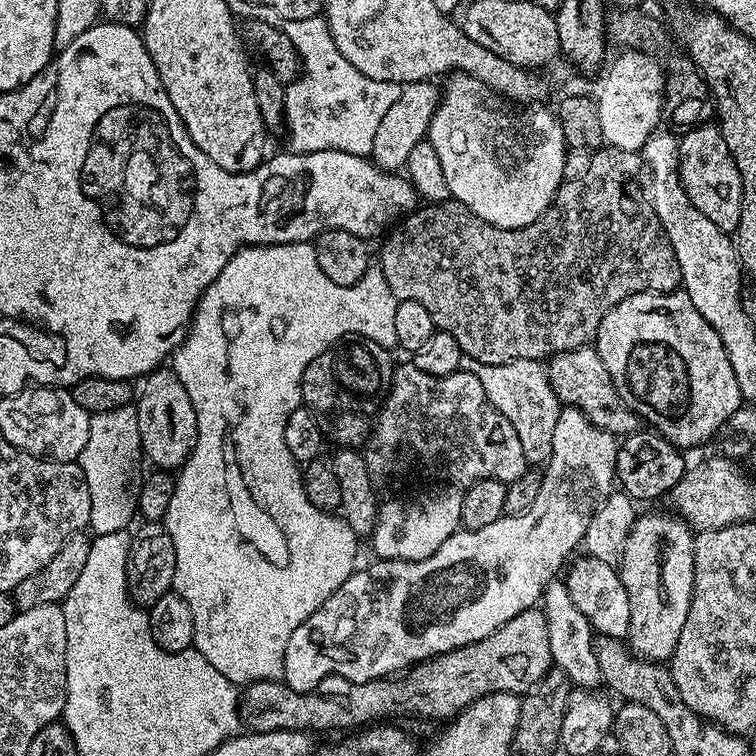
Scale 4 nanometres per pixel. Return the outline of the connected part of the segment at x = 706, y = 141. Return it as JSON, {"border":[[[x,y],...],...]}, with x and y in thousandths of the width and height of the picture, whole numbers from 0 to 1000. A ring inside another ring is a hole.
{"border":[[[940,163],[923,169],[909,171],[898,181],[899,192],[899,243],[907,251],[913,267],[944,299],[964,310],[972,308],[981,278],[981,241],[979,226],[955,183],[951,168]],[[905,180],[905,181],[903,181]]]}

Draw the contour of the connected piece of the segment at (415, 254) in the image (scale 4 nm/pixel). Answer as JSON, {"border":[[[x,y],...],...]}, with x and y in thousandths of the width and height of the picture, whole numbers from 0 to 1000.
{"border":[[[795,193],[782,202],[783,213],[778,224],[769,233],[747,237],[730,265],[730,271],[724,275],[706,294],[701,294],[689,302],[660,302],[627,283],[616,272],[611,272],[601,263],[566,267],[552,274],[549,280],[540,282],[507,313],[508,324],[503,328],[503,344],[500,352],[516,378],[516,384],[524,392],[525,398],[541,397],[563,405],[569,421],[574,421],[578,435],[601,447],[615,471],[627,474],[632,479],[644,481],[679,481],[683,476],[724,478],[741,466],[753,466],[761,460],[774,459],[779,454],[779,442],[787,440],[792,434],[796,421],[817,399],[827,397],[829,392],[837,392],[845,386],[892,386],[901,380],[899,353],[897,341],[892,336],[892,325],[886,325],[886,315],[876,299],[873,290],[856,263],[852,265],[836,250],[836,238],[847,233],[849,228],[849,212],[843,202],[829,201]]]}

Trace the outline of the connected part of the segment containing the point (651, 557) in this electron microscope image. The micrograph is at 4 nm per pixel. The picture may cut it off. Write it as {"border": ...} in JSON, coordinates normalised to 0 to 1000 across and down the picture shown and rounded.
{"border":[[[862,677],[858,683],[848,681],[843,687],[840,696],[836,697],[836,705],[831,708],[831,716],[823,728],[823,738],[817,747],[820,769],[828,775],[828,786],[833,791],[833,812],[836,813],[828,843],[829,851],[851,873],[869,876],[888,874],[892,860],[897,854],[897,839],[902,839],[902,828],[907,828],[907,812],[913,812],[913,796],[918,780],[921,709],[917,700],[911,698],[898,683],[880,677]]]}

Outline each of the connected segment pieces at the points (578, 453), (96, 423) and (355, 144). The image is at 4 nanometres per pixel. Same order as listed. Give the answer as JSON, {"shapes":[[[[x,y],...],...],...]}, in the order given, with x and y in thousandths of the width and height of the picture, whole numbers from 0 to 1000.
{"shapes":[[[[755,537],[742,538],[738,558],[733,558],[730,599],[714,632],[712,659],[706,659],[701,675],[689,683],[660,683],[648,696],[606,701],[590,712],[569,738],[499,739],[488,751],[478,750],[467,757],[389,839],[384,839],[376,861],[374,903],[396,915],[410,915],[422,911],[422,905],[438,889],[456,894],[456,901],[468,905],[513,897],[574,868],[632,849],[675,823],[675,817],[697,804],[710,803],[720,779],[737,766],[735,755],[747,750],[746,739],[771,721],[788,673],[810,655],[816,639],[816,591],[816,578],[786,563],[772,545]]],[[[173,538],[126,548],[119,558],[119,574],[114,590],[103,604],[108,627],[114,627],[114,643],[119,643],[119,685],[116,698],[126,708],[146,706],[161,697],[159,683],[159,581],[172,571],[177,545]]],[[[427,20],[370,26],[368,34],[389,56],[399,86],[397,102],[376,119],[380,194],[388,201],[452,198],[470,206],[487,206],[511,146],[526,134],[530,112],[484,103],[479,93],[468,93],[442,58]]]]}

